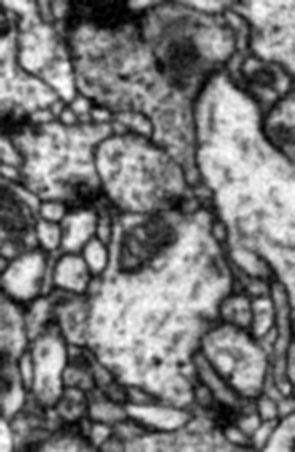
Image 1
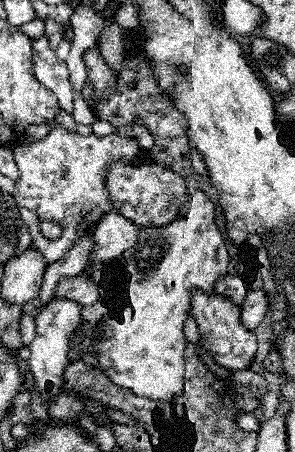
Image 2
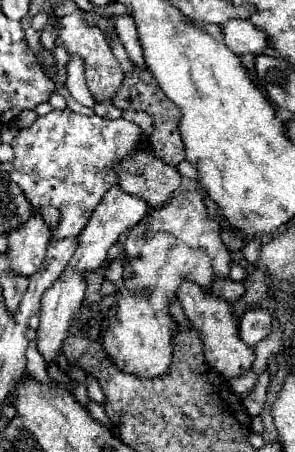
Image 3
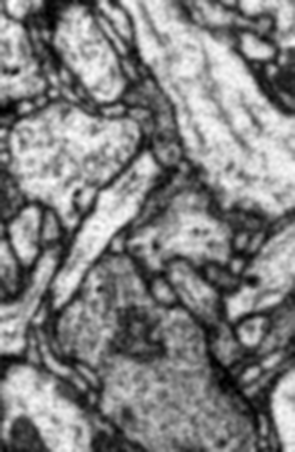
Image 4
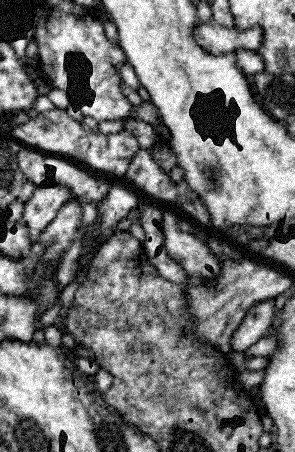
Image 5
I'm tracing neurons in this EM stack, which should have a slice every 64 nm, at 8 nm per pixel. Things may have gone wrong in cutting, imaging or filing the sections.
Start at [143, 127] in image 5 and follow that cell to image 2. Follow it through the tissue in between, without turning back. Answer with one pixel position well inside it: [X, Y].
[141, 133]

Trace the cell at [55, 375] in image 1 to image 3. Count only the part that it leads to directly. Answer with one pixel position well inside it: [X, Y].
[119, 212]

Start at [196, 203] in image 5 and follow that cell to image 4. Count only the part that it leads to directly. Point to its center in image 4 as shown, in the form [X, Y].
[186, 230]

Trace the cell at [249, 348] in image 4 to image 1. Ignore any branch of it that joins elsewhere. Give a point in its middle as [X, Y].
[263, 307]

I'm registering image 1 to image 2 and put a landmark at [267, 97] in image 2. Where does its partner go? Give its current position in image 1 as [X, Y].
[265, 113]

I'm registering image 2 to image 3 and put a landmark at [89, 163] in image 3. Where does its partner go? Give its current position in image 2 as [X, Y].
[90, 181]

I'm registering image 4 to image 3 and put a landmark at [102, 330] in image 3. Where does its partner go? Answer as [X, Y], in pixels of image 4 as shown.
[97, 332]

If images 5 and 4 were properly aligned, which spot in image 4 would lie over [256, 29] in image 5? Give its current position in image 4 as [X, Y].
[268, 23]

